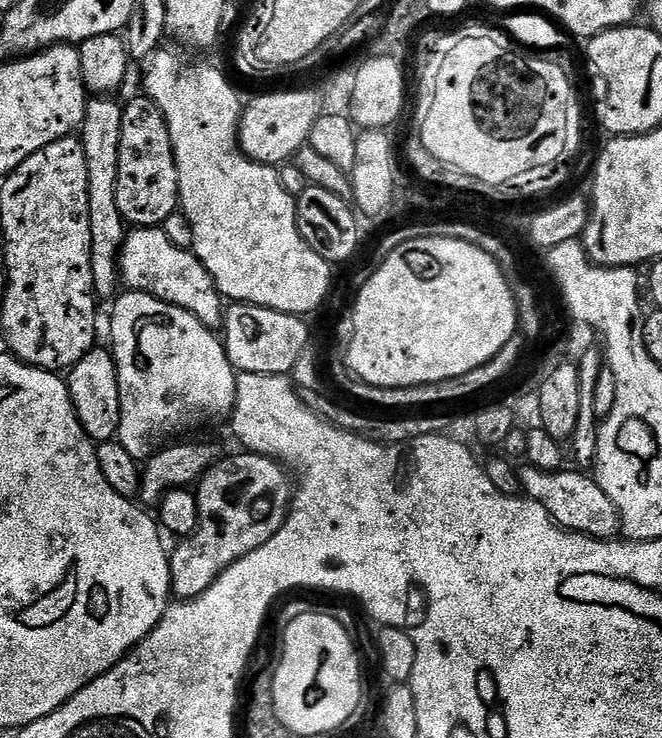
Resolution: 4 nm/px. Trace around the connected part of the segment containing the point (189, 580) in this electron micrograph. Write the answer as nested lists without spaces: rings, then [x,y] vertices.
[[[243,455],[232,456],[229,460],[217,459],[195,485],[194,491],[200,514],[196,533],[183,537],[177,543],[180,545],[176,549],[173,547],[170,552],[172,596],[177,601],[193,600],[198,594],[202,594],[229,566],[238,562],[238,558],[250,554],[250,550],[258,550],[262,542],[270,542],[270,538],[274,538],[274,534],[288,517],[294,495],[294,484],[285,465],[279,460],[272,459],[271,456]]]

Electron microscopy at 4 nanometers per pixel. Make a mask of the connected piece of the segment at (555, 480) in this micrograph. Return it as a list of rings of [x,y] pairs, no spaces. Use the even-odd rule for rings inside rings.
[[[524,466],[524,469],[521,467],[518,475],[523,495],[527,496],[529,500],[541,504],[560,527],[566,528],[570,532],[578,532],[582,536],[593,536],[596,540],[613,539],[620,527],[620,515],[616,512],[614,502],[610,502],[610,498],[602,490],[602,486],[597,484],[591,475],[583,476],[585,473],[580,470],[575,470],[576,472],[568,471],[543,472],[531,466]]]

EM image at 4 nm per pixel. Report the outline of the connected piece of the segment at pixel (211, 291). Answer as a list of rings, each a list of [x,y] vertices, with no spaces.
[[[133,227],[124,237],[120,248],[120,278],[125,289],[145,292],[167,304],[178,306],[207,328],[219,329],[224,322],[225,301],[212,276],[195,252],[174,246],[166,238],[163,227]]]

